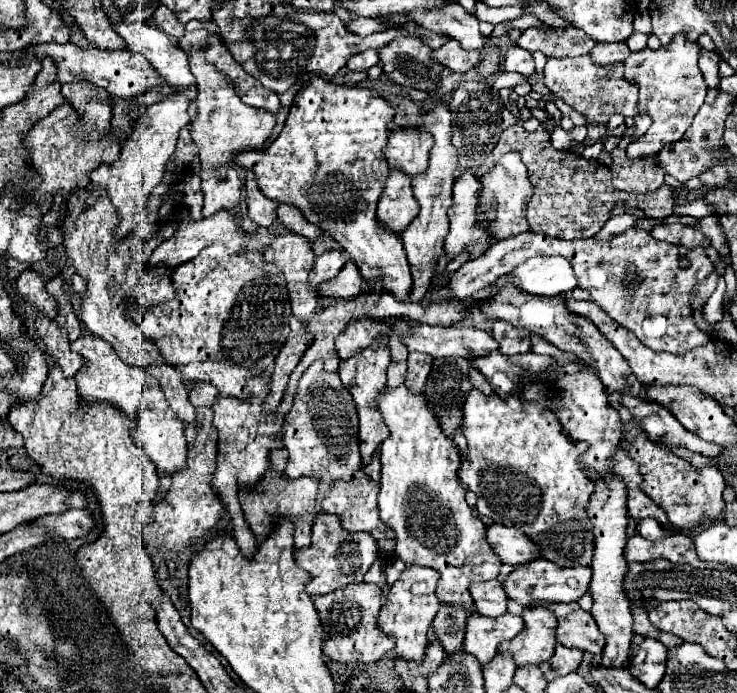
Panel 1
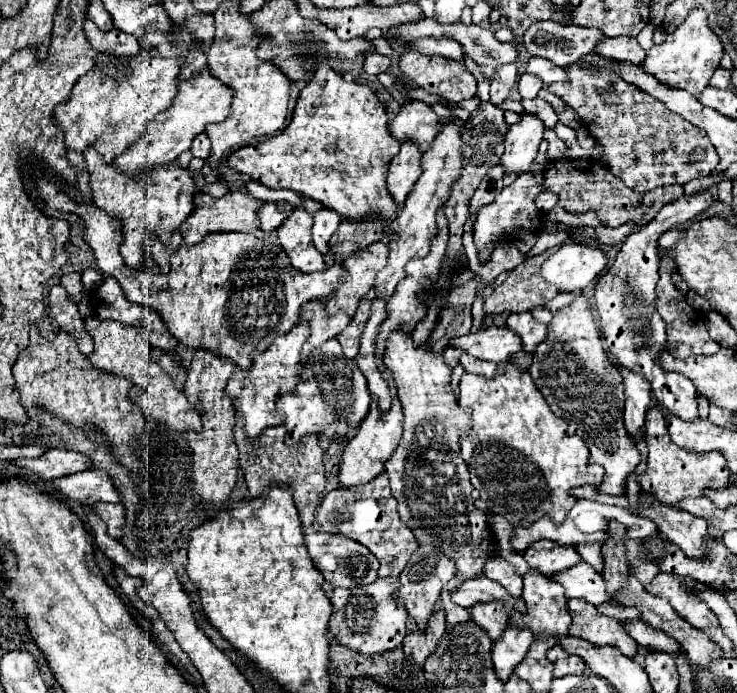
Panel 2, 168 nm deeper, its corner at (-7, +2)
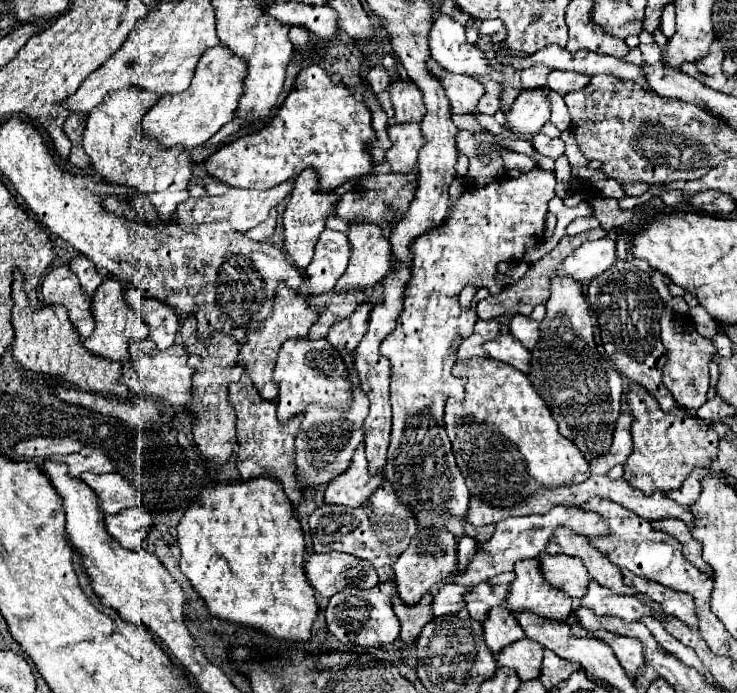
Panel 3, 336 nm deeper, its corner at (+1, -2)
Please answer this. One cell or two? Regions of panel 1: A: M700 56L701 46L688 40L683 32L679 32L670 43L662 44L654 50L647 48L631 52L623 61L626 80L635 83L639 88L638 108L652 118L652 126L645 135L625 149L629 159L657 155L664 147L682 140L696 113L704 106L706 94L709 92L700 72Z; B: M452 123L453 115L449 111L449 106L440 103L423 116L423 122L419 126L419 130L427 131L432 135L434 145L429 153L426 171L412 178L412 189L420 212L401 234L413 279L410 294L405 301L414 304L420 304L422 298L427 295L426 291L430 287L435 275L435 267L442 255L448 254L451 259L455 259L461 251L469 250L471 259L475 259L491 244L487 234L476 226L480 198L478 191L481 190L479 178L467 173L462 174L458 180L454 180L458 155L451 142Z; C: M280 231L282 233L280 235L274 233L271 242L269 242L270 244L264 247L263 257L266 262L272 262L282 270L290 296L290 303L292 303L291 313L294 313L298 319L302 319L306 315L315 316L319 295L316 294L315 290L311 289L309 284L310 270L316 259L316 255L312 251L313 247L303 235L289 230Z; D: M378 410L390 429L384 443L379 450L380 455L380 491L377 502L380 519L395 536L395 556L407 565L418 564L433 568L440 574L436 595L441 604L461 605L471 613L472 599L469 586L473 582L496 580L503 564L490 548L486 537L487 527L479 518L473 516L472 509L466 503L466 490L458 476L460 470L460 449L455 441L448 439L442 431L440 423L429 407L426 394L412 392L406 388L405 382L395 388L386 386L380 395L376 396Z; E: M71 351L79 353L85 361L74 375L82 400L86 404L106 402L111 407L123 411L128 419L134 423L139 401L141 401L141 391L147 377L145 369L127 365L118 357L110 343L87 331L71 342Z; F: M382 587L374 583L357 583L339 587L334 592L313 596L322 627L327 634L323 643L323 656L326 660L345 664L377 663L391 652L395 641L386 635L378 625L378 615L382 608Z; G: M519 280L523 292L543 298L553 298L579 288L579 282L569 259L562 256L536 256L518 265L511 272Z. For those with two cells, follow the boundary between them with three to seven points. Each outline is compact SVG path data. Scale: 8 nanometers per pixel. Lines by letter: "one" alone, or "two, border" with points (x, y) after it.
A: one
B: two, border (455, 180), (451, 192), (452, 202), (446, 212), (448, 229), (443, 240), (445, 253)
C: one
D: one
E: one
F: one
G: one

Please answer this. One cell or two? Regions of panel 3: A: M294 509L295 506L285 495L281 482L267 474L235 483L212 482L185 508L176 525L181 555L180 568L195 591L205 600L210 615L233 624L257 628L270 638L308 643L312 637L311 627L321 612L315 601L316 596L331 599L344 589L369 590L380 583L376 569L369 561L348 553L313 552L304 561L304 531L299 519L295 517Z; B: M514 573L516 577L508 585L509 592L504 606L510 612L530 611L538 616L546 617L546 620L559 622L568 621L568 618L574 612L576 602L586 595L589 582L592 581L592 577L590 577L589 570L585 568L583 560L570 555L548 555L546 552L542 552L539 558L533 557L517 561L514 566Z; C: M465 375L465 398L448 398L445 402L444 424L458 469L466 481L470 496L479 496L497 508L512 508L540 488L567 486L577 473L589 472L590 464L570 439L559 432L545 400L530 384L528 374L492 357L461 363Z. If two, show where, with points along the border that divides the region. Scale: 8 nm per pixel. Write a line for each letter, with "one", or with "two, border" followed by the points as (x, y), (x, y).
A: two, border (304, 561), (303, 570), (306, 579), (316, 595)
B: two, border (538, 558), (537, 561), (544, 578), (550, 584), (566, 592), (575, 602)
C: one

